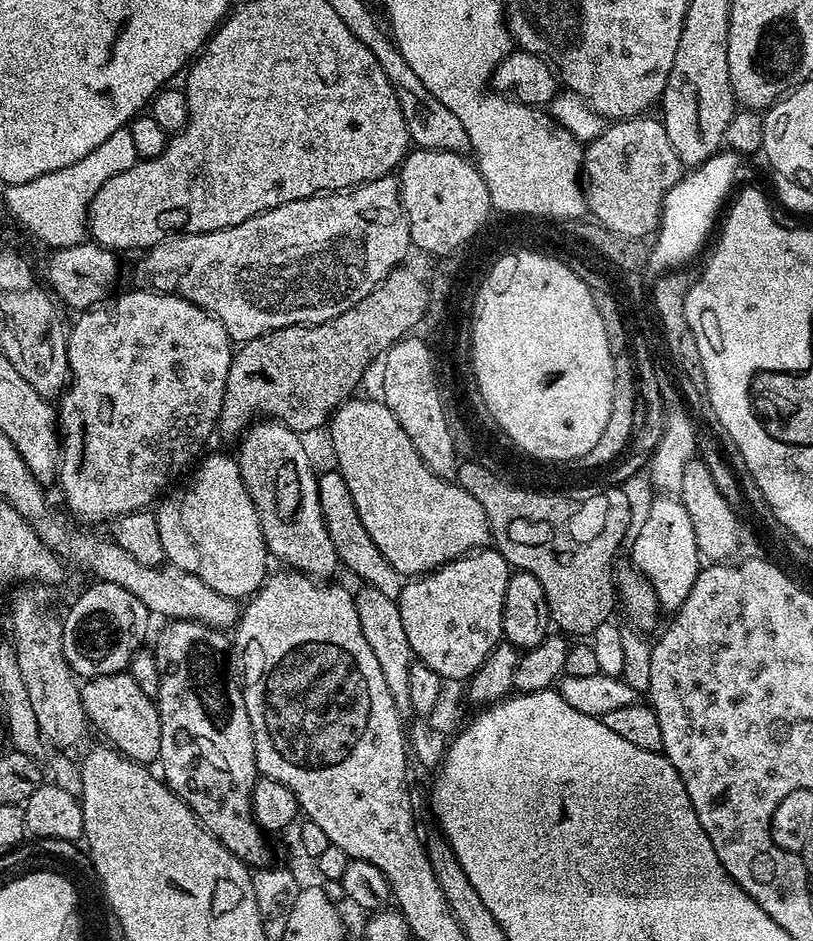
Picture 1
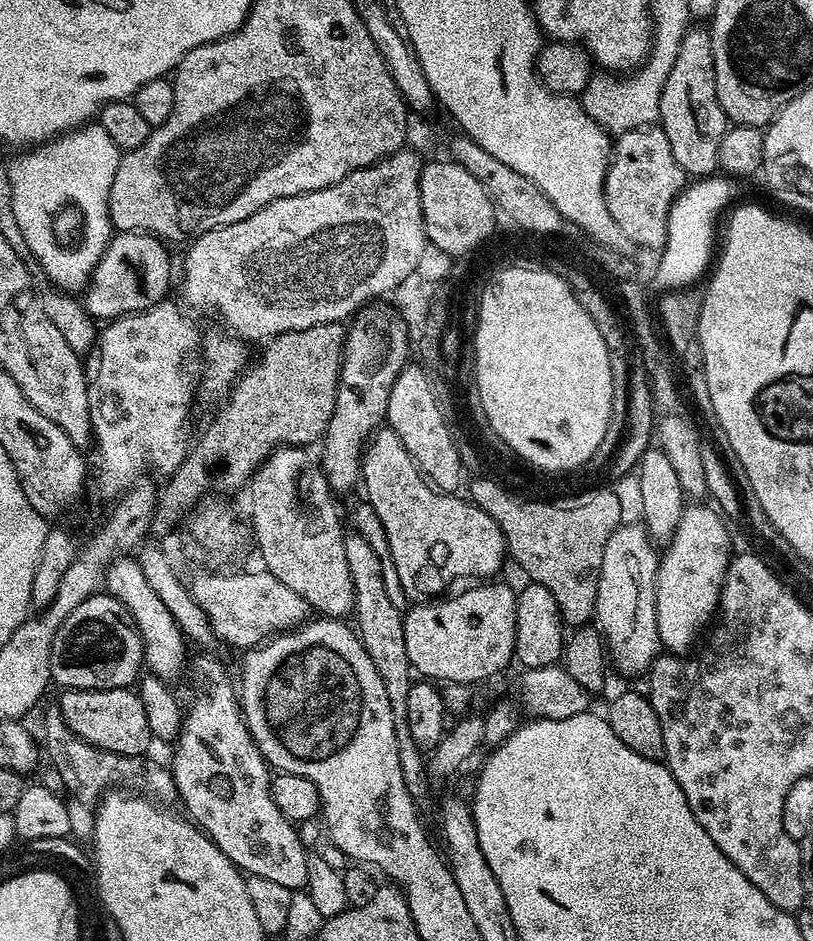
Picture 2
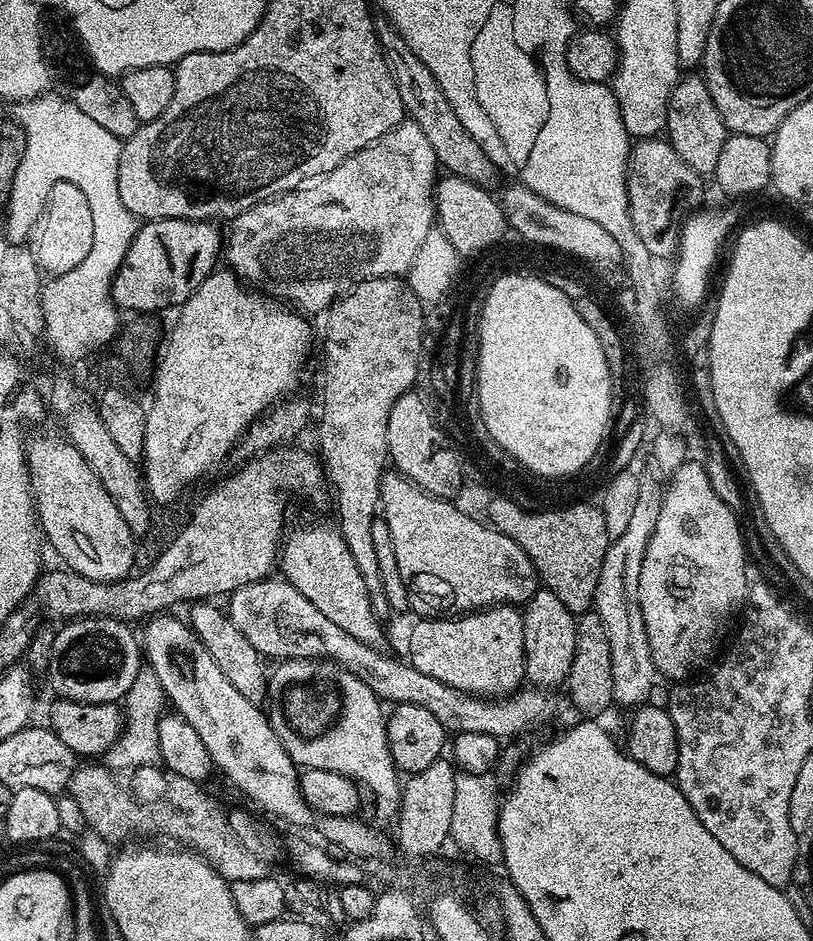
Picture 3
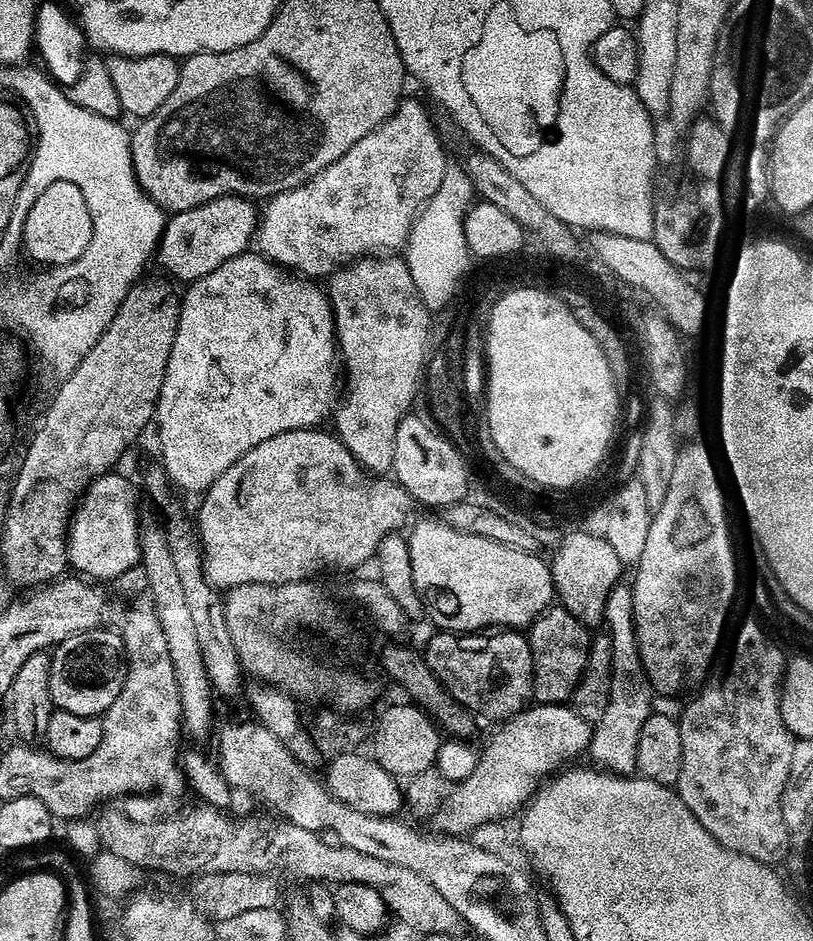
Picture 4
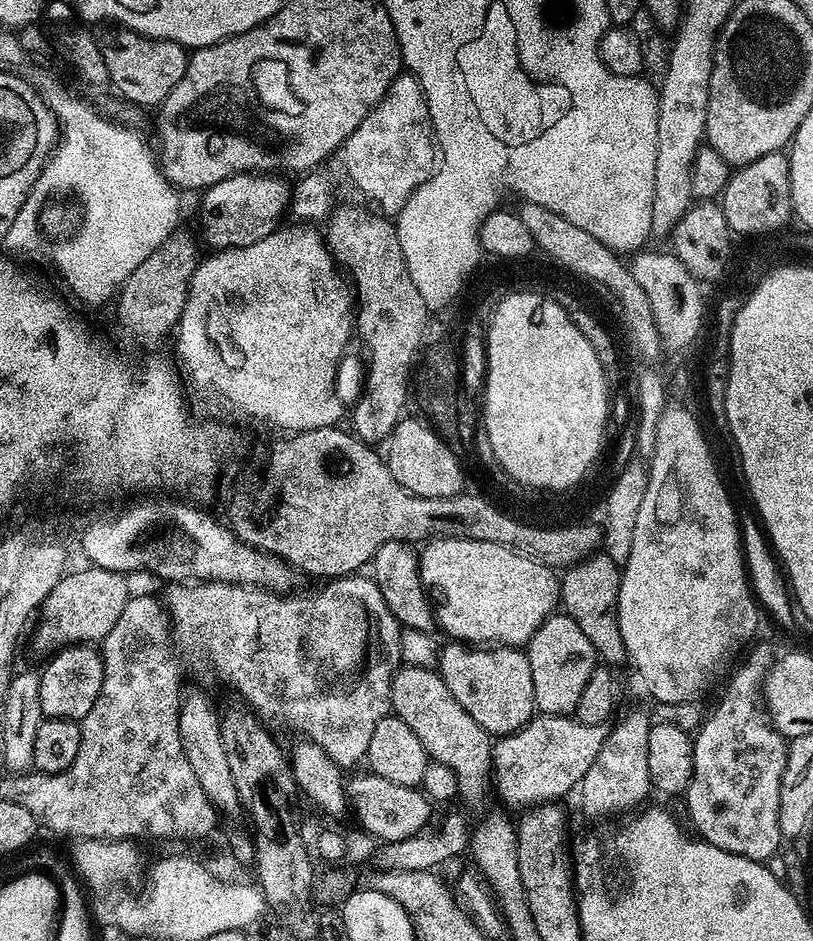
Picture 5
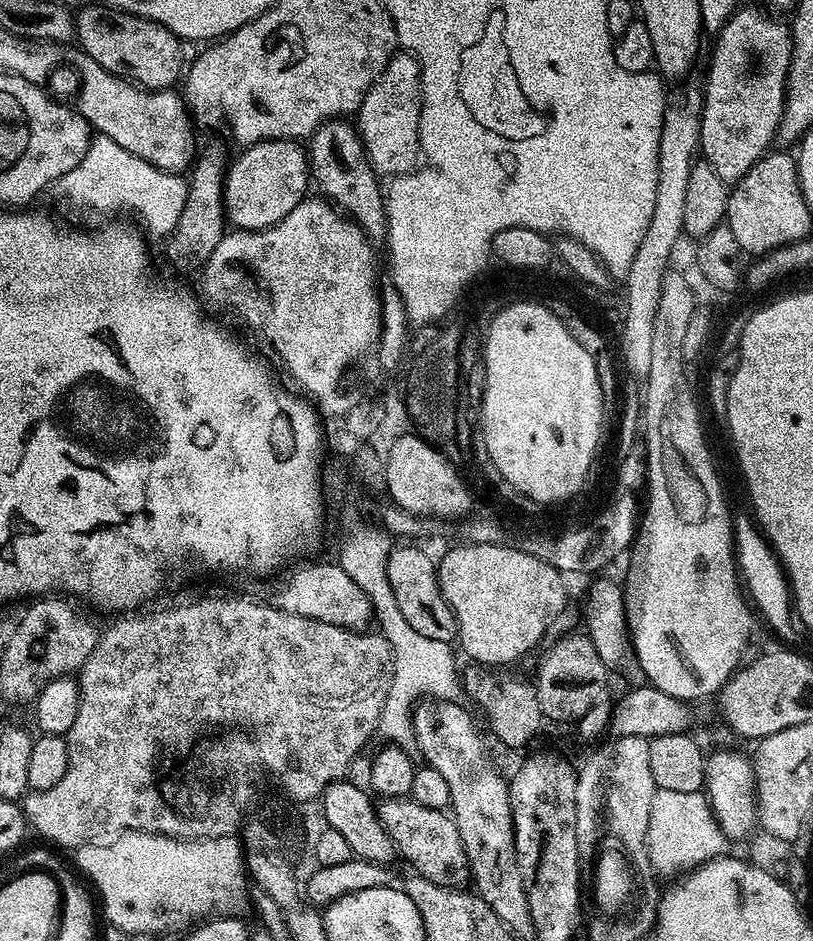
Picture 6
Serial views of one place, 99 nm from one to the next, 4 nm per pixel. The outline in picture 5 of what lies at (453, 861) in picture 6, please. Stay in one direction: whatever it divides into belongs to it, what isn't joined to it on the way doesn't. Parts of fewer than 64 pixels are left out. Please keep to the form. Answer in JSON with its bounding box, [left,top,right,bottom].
[346,770,433,842]

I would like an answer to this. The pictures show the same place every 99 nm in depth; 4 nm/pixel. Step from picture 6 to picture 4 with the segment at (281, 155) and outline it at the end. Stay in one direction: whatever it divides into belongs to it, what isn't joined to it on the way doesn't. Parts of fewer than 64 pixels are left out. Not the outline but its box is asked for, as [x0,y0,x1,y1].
[158,196,258,282]

